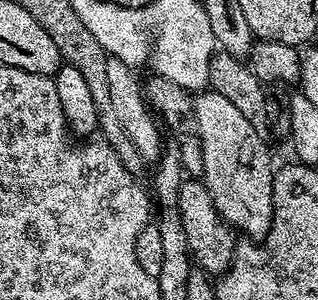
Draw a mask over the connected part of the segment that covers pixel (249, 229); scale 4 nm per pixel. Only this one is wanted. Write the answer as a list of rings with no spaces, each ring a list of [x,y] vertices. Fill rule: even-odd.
[[[214,88],[204,89],[194,95],[195,123],[199,128],[200,145],[203,147],[203,173],[201,180],[209,188],[218,212],[228,226],[251,240],[263,240],[271,233],[275,221],[276,167],[271,167],[271,150],[263,143],[260,127],[245,117],[224,94]]]

